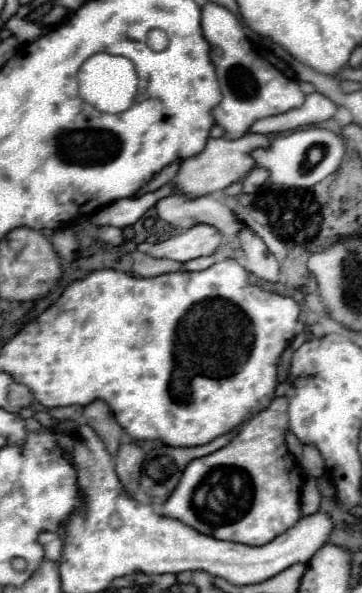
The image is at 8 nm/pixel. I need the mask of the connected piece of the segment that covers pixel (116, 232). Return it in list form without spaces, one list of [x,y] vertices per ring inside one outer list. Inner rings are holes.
[[[103,225],[99,227],[99,237],[111,245],[123,245],[123,233],[121,229],[117,227],[109,227],[109,225]]]

